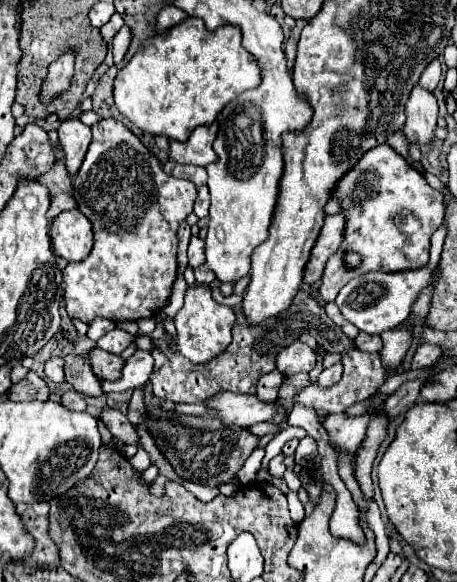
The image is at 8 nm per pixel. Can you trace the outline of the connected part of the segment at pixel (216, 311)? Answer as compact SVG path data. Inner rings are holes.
M191 286L185 292L185 304L175 316L177 350L195 364L209 362L231 344L231 328L235 324L235 312L213 300L207 286Z

